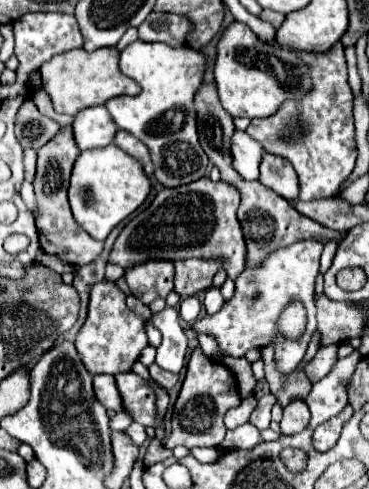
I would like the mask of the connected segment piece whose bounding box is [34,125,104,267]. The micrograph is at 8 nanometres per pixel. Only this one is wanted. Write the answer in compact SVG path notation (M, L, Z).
M70 125L62 127L58 131L58 135L54 139L50 139L38 151L38 171L36 171L36 179L34 179L34 191L36 191L36 199L38 199L38 211L40 211L36 227L38 227L42 249L46 253L62 257L70 265L82 267L94 261L102 253L104 243L90 237L70 215L66 191L68 191L70 171L72 171L72 165L74 165L78 155L80 155L80 149L74 141L72 127Z

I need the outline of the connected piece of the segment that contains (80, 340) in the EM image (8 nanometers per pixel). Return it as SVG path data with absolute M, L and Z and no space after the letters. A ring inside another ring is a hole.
M96 283L90 293L88 319L76 337L76 351L82 357L86 371L90 375L126 373L146 345L148 337L144 333L144 321L126 307L126 295L114 283Z

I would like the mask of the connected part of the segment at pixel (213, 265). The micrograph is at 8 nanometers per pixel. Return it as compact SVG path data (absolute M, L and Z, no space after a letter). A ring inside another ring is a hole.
M186 259L174 263L176 275L174 275L174 291L180 295L180 299L192 297L200 291L206 291L212 287L212 277L218 269L222 269L220 261L202 261L202 259Z

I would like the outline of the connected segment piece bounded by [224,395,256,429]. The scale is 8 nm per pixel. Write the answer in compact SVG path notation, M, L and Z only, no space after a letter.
M254 395L248 397L248 399L244 399L238 407L234 407L234 409L230 409L230 411L226 413L226 417L224 417L226 427L228 427L228 429L236 429L238 425L246 423L254 407L256 407L256 399L254 399Z

